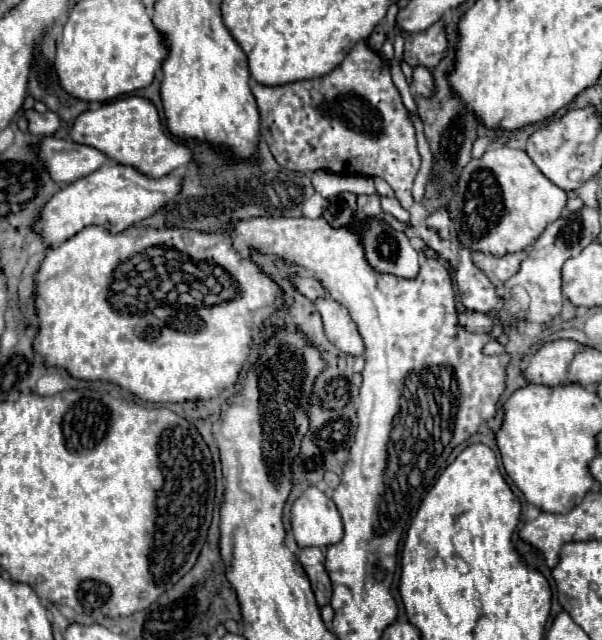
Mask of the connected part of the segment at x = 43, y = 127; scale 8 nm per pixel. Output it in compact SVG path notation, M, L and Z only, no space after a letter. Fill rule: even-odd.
M24 109L22 115L28 121L28 131L32 135L38 137L46 137L52 135L58 127L60 127L60 117L54 111L46 111L46 113L38 113L36 109Z

